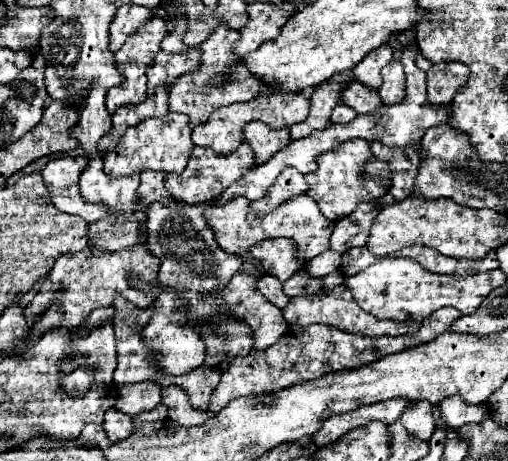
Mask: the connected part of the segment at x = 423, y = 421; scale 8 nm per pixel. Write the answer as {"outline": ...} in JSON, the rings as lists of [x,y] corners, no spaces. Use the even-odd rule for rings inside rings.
{"outline":[[[417,402],[411,406],[411,410],[401,414],[399,422],[403,422],[403,428],[409,432],[409,436],[417,440],[429,440],[435,432],[435,418],[431,414],[429,402]]]}

